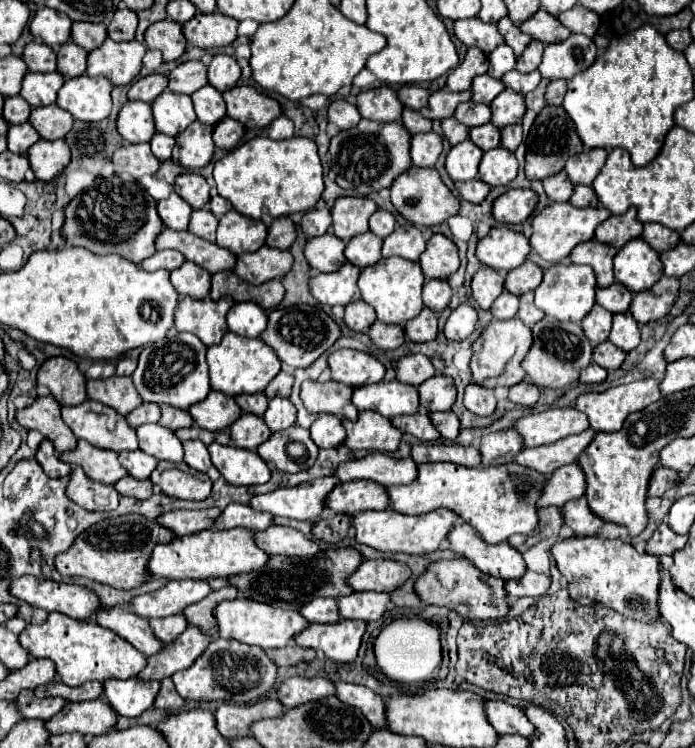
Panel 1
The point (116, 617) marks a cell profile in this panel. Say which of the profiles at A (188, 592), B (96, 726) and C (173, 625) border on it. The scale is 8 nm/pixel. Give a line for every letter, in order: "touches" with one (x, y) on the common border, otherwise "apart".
A: touches (137, 615)
B: apart
C: touches (154, 632)

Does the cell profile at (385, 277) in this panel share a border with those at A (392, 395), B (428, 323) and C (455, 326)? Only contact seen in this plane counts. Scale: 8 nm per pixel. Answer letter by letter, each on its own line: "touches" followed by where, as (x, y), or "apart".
A: apart
B: touches (413, 317)
C: apart

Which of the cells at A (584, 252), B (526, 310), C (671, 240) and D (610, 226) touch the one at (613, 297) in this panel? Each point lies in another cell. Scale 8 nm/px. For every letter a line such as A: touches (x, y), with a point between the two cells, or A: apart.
A: touches (607, 285)
B: apart
C: apart
D: apart

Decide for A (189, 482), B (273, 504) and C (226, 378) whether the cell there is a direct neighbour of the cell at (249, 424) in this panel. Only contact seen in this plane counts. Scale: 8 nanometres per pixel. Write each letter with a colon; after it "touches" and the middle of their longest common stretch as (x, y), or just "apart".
A: apart
B: apart
C: apart

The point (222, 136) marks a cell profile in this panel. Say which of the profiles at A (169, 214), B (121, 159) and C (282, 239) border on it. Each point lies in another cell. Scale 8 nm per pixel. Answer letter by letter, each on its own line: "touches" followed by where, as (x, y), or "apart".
A: apart
B: apart
C: apart

